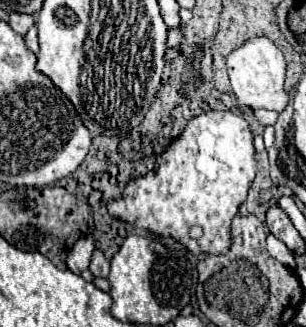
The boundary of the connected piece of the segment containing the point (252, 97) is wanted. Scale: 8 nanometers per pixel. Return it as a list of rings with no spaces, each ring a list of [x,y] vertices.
[[[254,38],[236,48],[228,58],[228,76],[232,84],[232,92],[238,98],[240,106],[248,106],[252,110],[266,108],[274,112],[282,112],[288,104],[288,92],[284,90],[284,54],[276,44],[272,44],[268,38]]]

